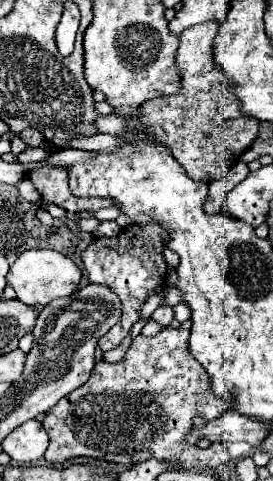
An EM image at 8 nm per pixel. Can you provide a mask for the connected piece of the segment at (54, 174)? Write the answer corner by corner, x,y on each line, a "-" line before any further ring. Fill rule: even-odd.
43,165
43,167
33,169
27,177
39,189
39,193
43,195
45,201
55,203
55,205
63,207
69,213
97,211
97,209
103,209
103,207
111,207
111,201
81,201
79,197
71,195
67,191
67,173
65,173
65,167

